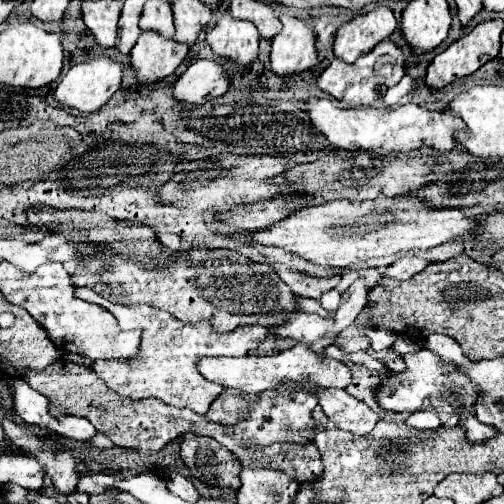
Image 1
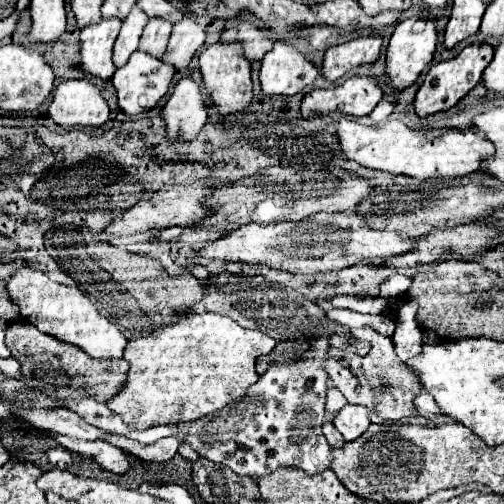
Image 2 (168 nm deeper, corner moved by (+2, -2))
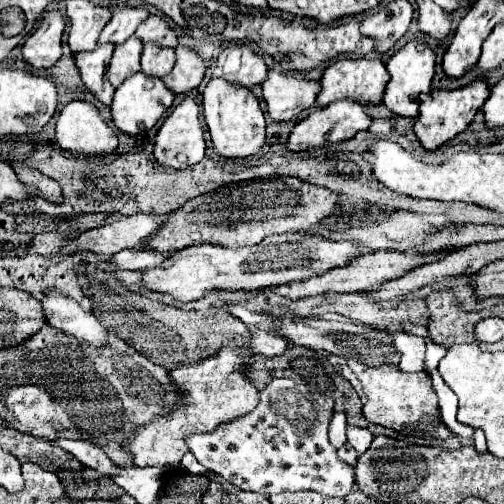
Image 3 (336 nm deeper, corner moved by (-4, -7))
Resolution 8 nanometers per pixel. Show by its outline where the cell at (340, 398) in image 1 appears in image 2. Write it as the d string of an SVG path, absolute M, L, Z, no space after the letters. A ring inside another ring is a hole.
M345 404L335 416L333 416L333 426L343 434L343 438L357 440L367 428L369 428L369 410L359 404Z

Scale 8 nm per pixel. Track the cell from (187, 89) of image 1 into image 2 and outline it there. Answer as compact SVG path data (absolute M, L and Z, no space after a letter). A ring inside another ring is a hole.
M181 76L163 106L161 114L167 122L167 134L173 140L191 140L207 120L207 102L199 82L193 76Z

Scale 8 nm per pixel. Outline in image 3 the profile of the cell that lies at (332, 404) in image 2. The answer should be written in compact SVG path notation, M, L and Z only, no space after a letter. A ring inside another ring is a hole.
M335 413L333 419L331 419L331 423L329 423L329 441L331 441L331 445L335 449L339 449L339 447L345 445L345 441L347 441L345 431L347 431L345 415L343 413Z

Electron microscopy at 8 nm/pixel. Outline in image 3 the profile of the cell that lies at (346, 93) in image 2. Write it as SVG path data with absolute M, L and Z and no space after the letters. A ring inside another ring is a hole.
M333 101L325 109L313 111L309 117L305 117L301 123L295 125L295 129L291 131L291 135L287 139L287 149L299 153L299 151L309 151L309 149L321 147L325 143L347 141L347 139L353 139L359 131L369 129L369 125L371 125L371 117L365 113L363 105L353 103L353 101Z

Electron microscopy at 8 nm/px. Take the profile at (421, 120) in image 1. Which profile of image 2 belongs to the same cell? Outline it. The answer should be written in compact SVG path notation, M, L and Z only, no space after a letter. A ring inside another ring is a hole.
M345 116L333 126L337 130L341 150L347 158L359 162L365 168L375 168L391 174L407 174L417 180L467 176L481 168L479 164L483 158L493 154L493 144L471 130L413 130L395 118L387 120L387 124L381 126L367 126Z

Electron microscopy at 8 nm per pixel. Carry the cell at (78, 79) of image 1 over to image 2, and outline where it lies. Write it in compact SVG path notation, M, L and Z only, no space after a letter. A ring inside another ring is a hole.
M63 80L49 106L53 122L69 126L101 126L109 120L109 106L99 86L89 80Z

